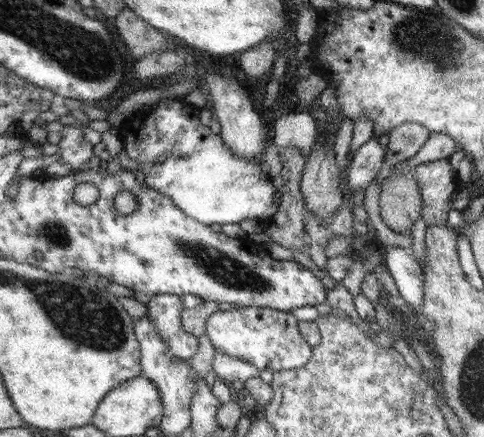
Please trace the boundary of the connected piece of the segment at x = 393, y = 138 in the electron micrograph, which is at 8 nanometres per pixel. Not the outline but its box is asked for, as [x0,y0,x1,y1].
[376,123,431,186]

